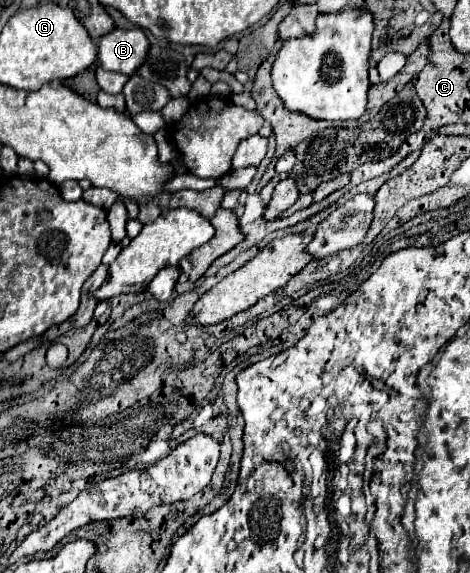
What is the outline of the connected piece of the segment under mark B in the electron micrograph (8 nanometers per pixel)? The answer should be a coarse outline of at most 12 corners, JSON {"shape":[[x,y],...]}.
{"shape":[[114,28],[98,42],[104,70],[134,76],[146,62],[140,28]]}

